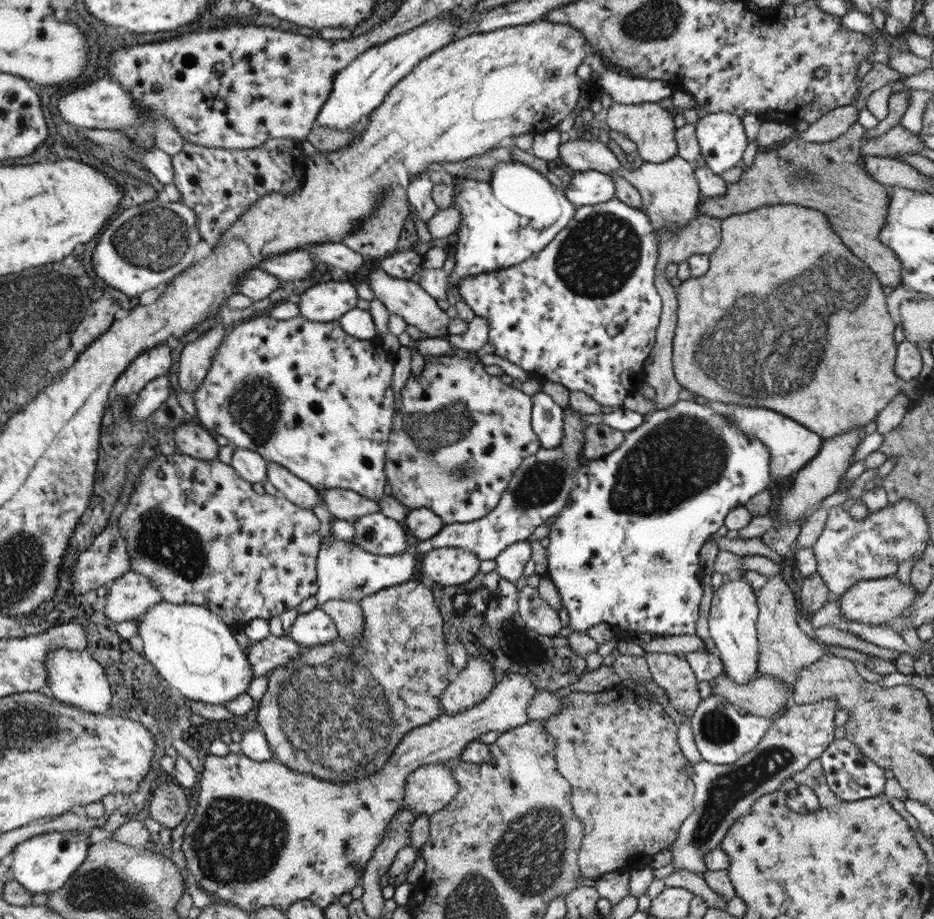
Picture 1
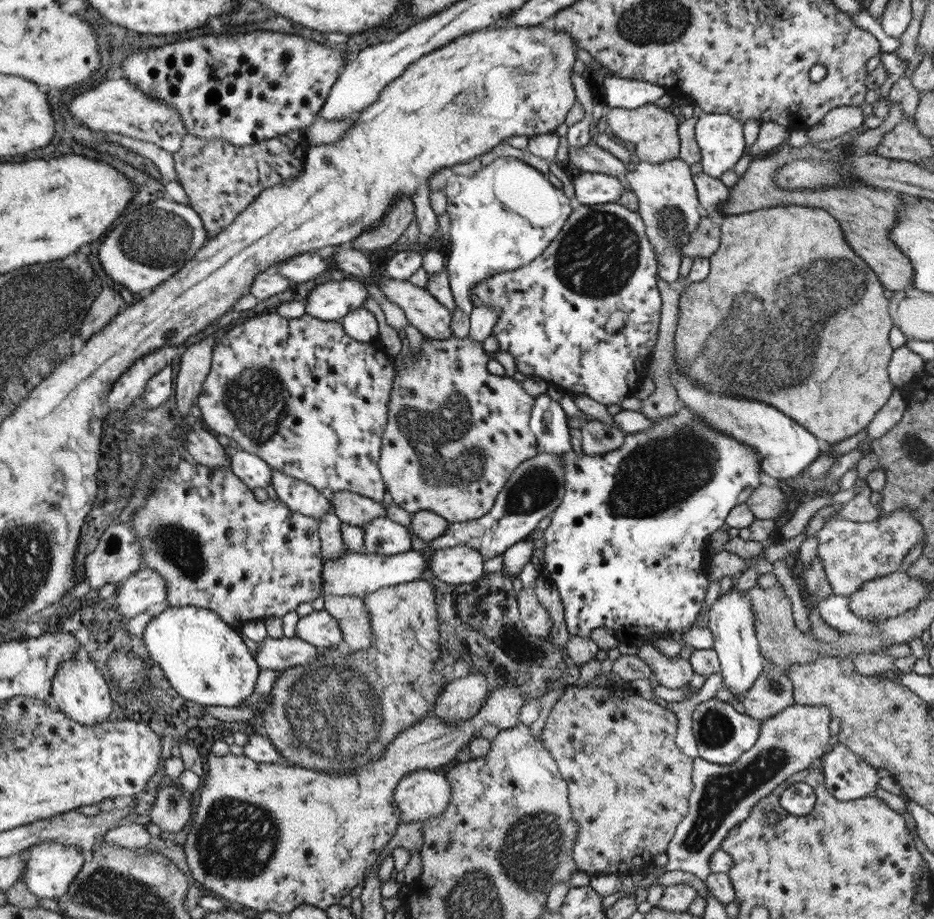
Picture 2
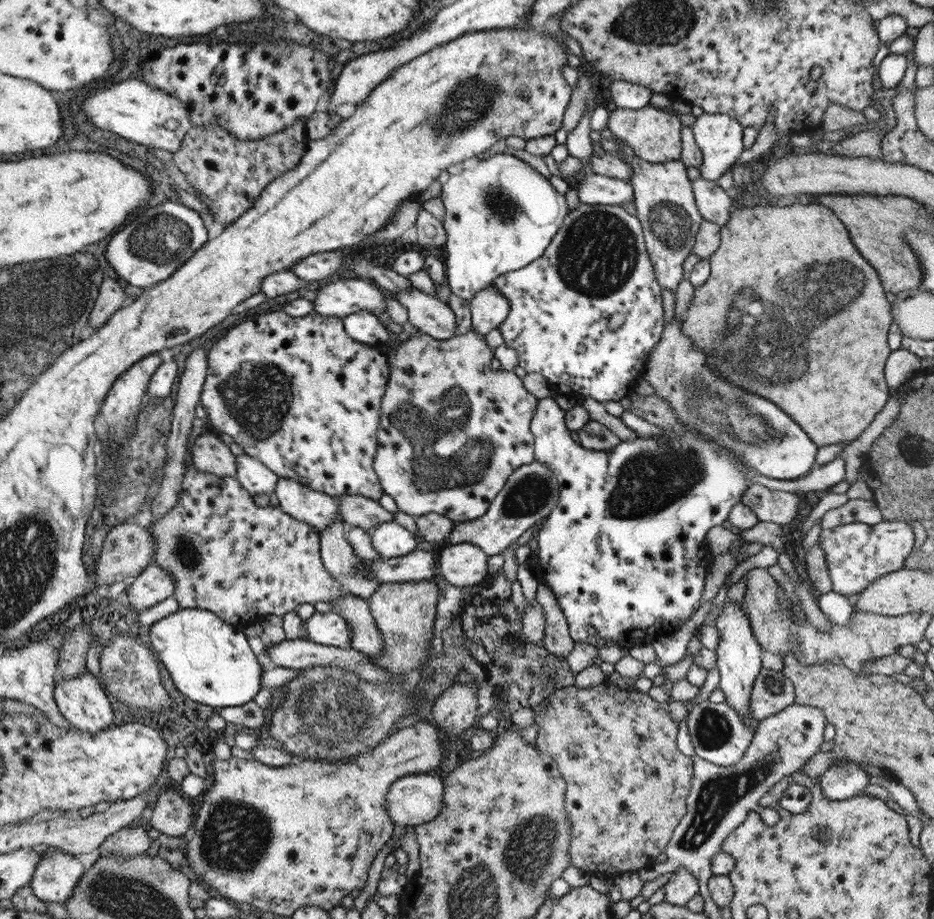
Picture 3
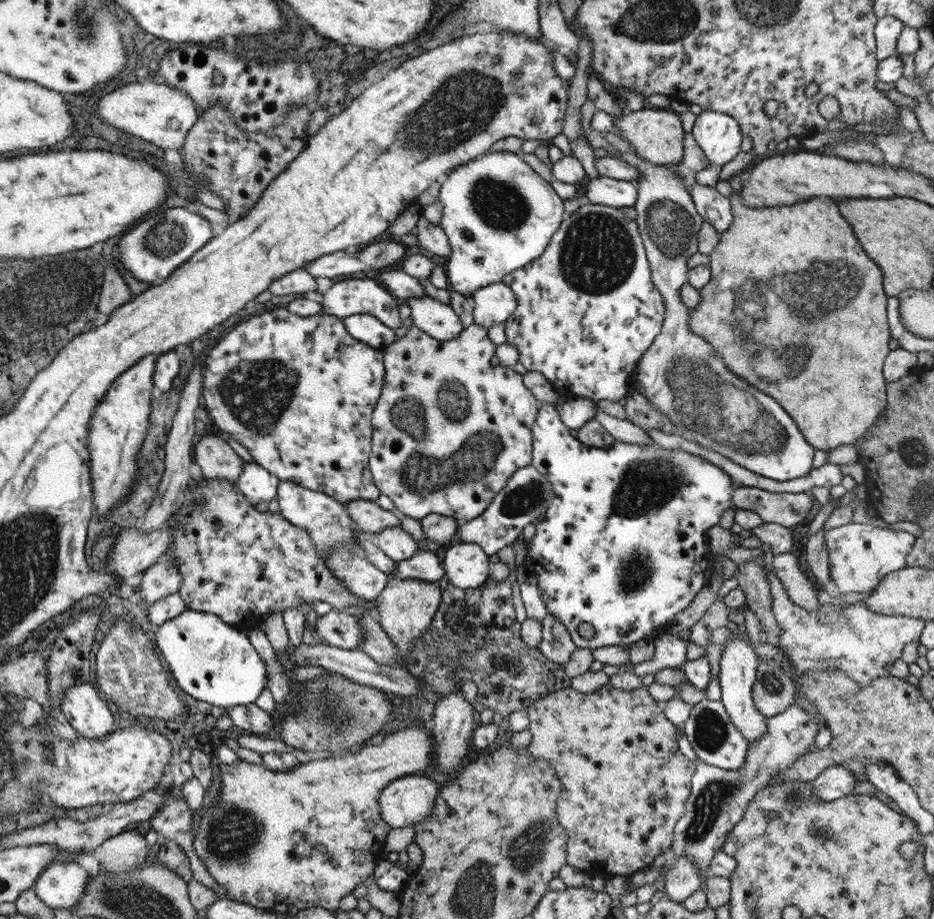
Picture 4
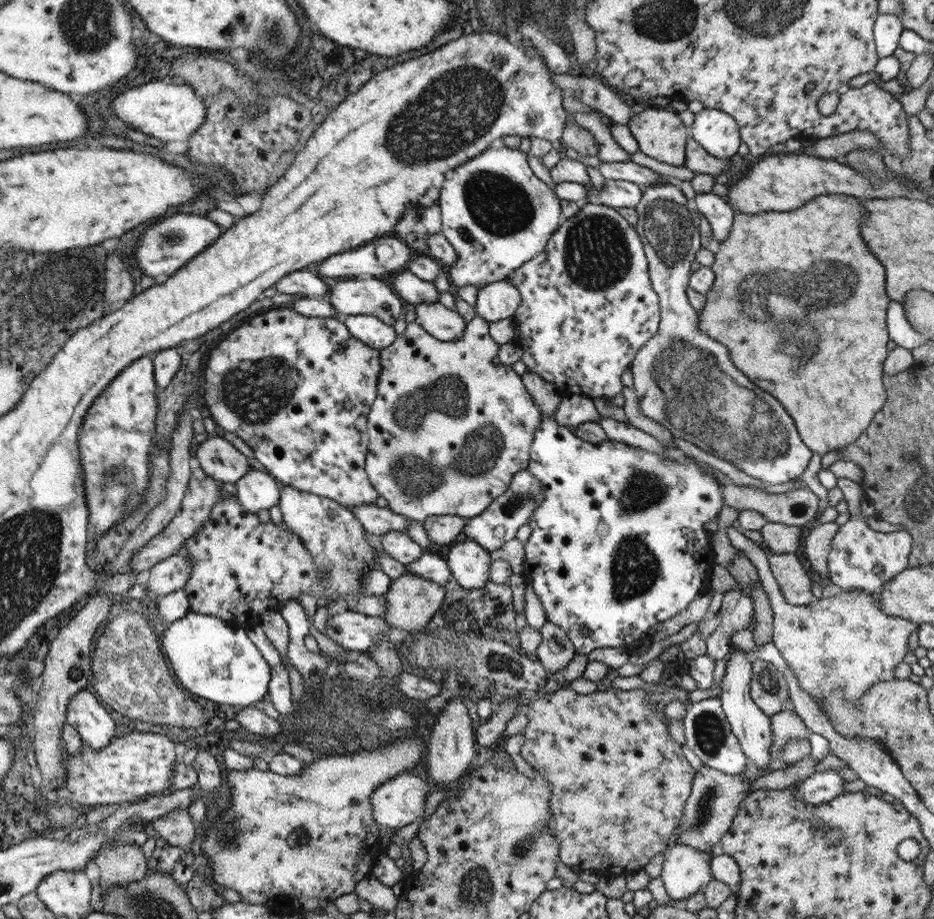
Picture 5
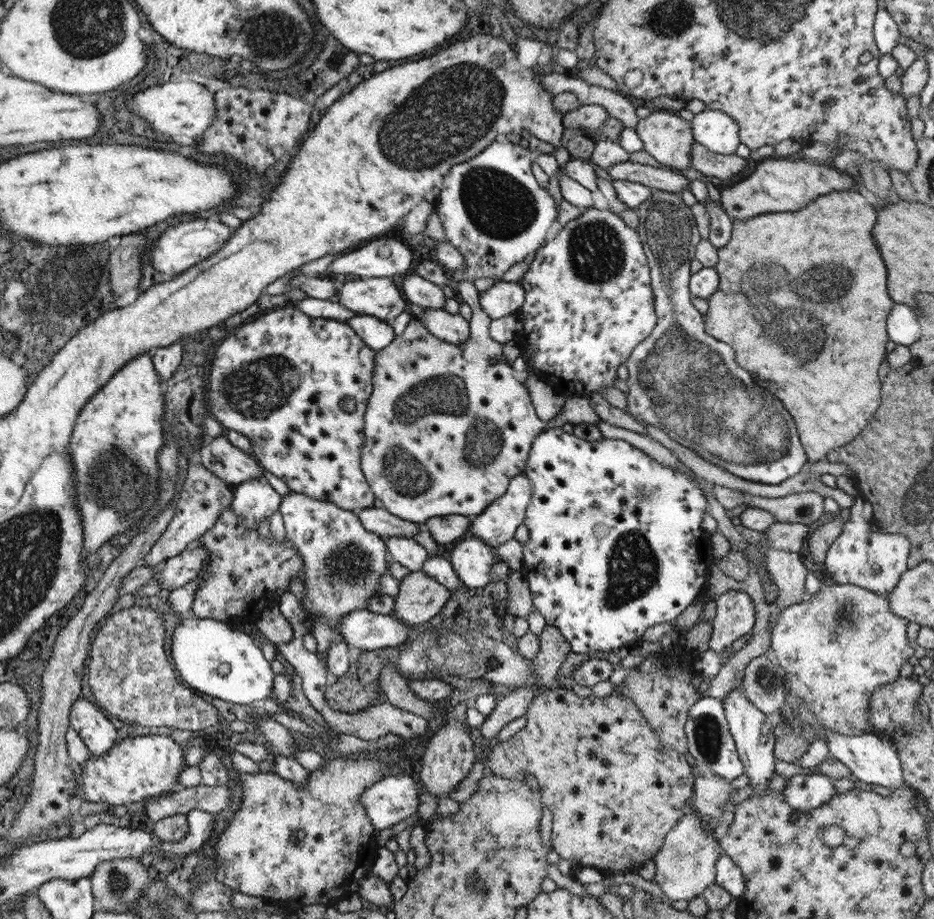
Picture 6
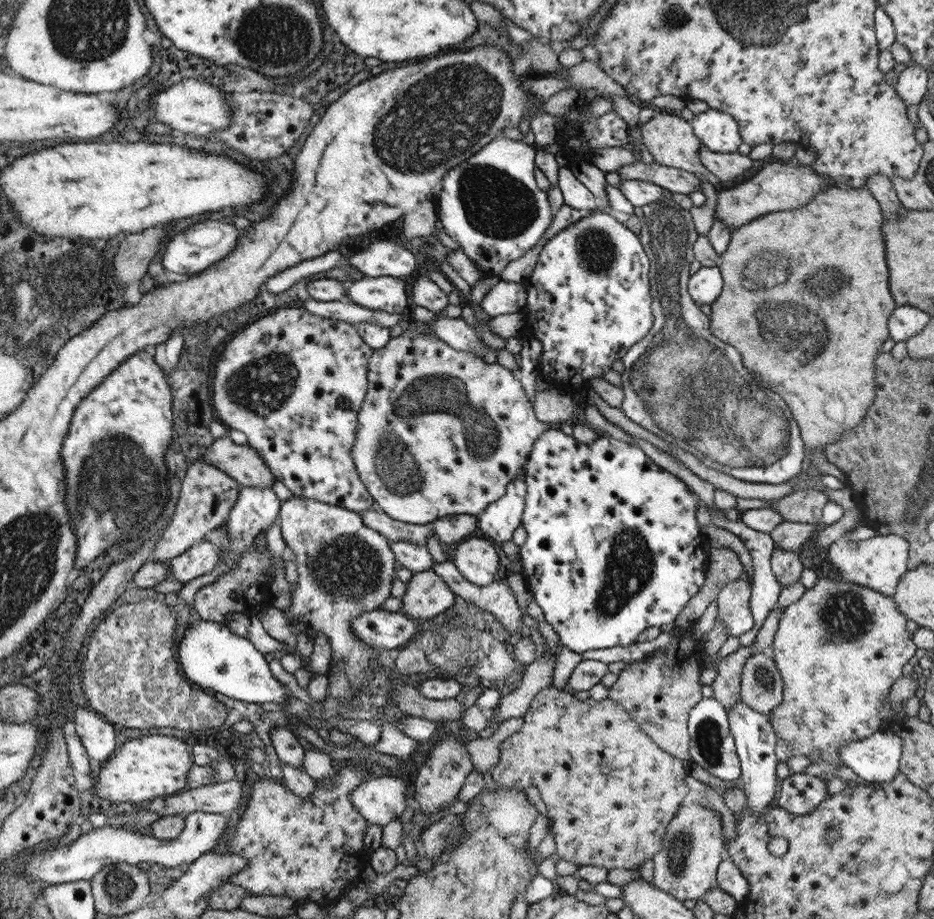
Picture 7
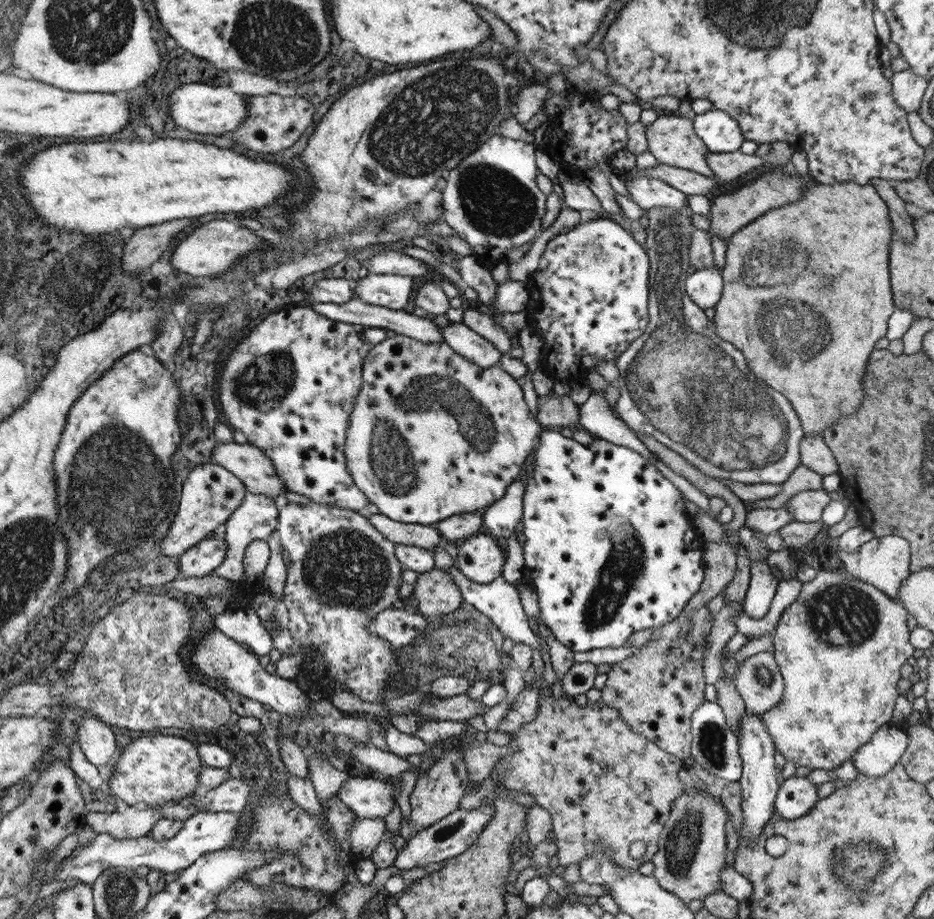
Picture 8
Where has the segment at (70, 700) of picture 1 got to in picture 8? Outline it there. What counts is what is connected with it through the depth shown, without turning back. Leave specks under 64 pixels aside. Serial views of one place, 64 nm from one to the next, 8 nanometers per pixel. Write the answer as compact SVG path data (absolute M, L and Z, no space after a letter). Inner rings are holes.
M91 714L81 716L77 724L77 742L85 754L85 758L99 770L107 770L119 756L113 732L107 724L97 720Z

